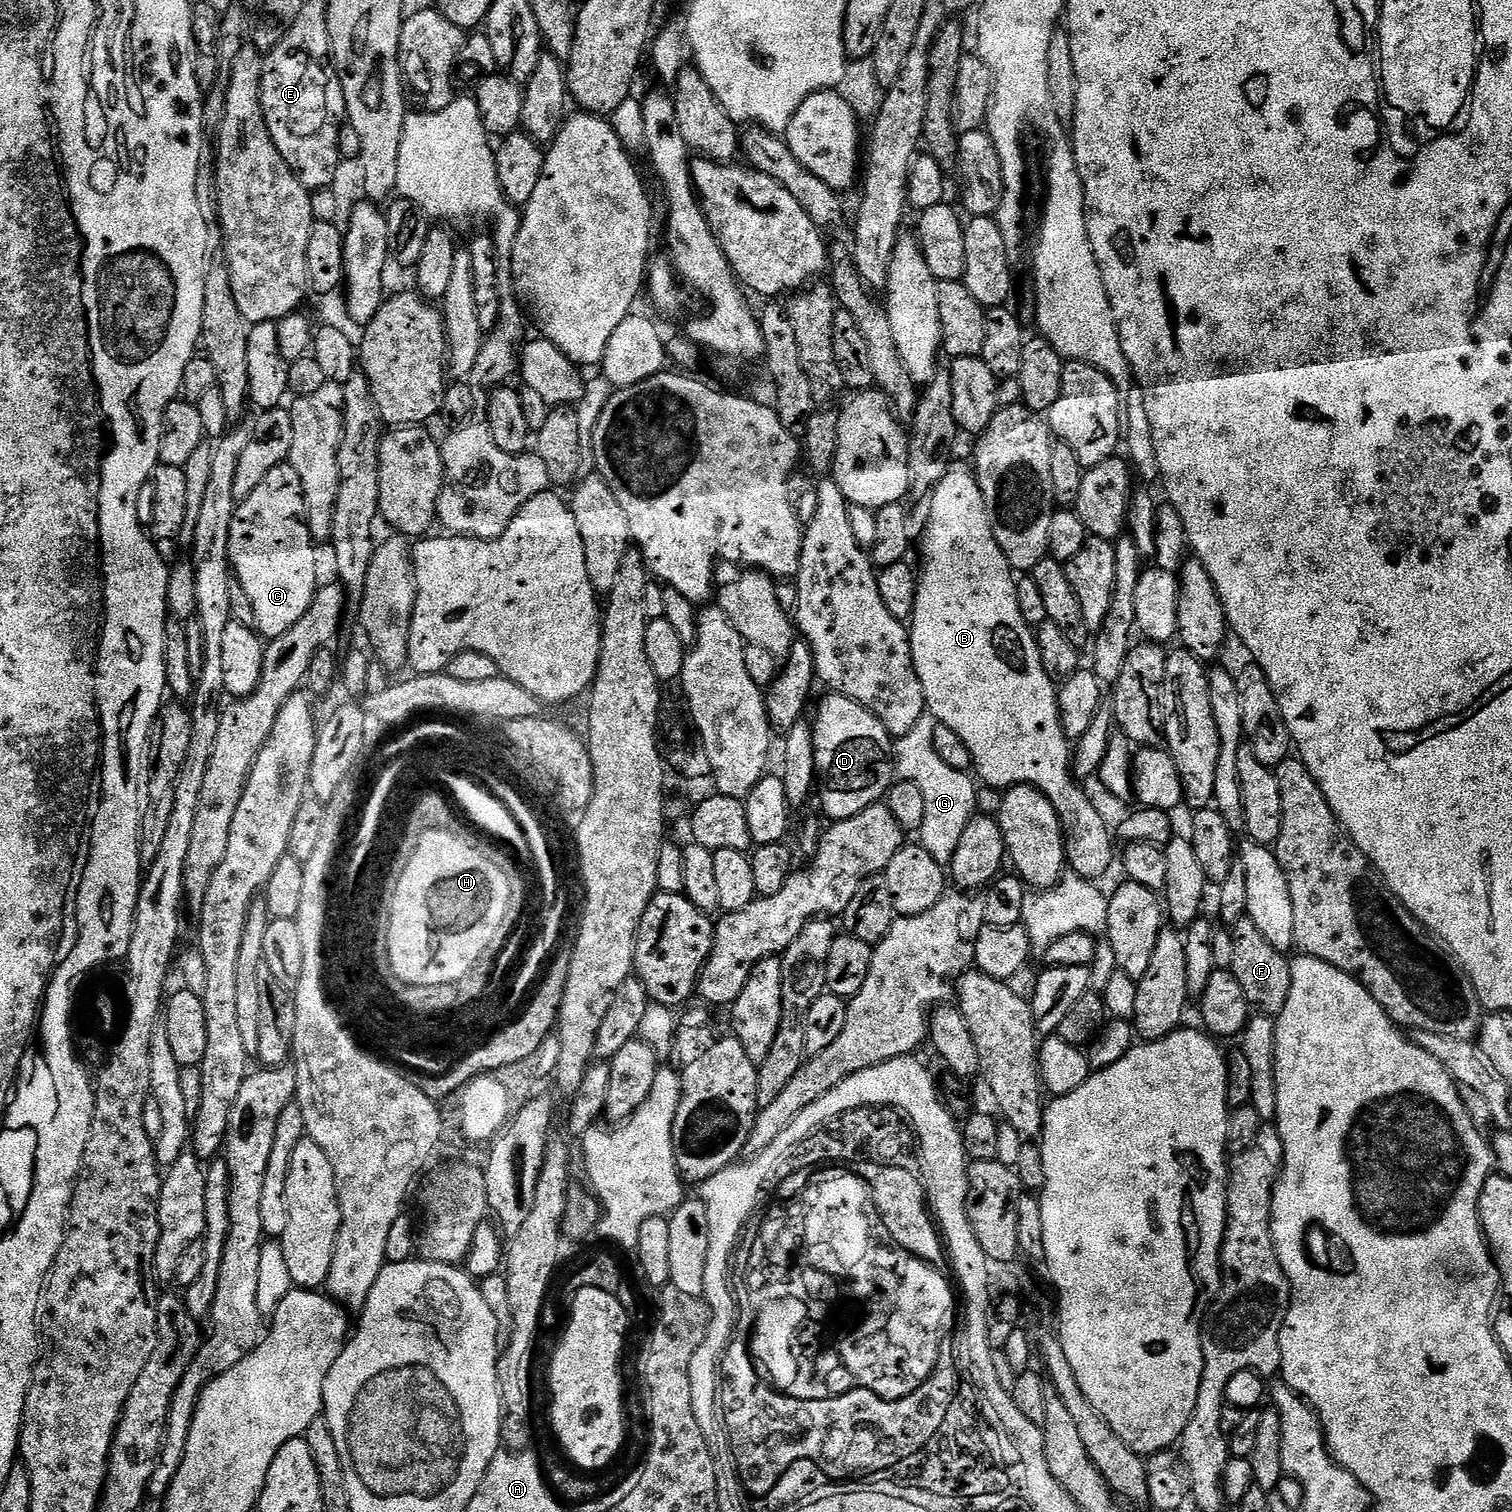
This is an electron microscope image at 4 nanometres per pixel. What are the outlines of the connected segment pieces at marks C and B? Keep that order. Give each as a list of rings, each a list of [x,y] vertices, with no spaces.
[[[285,462],[274,466],[270,470],[270,474],[266,474],[266,478],[262,478],[262,482],[258,482],[258,486],[254,486],[252,493],[245,500],[239,501],[236,506],[236,511],[232,514],[232,525],[230,526],[229,542],[228,542],[228,562],[231,571],[234,573],[234,579],[241,584],[242,590],[245,591],[245,596],[250,600],[253,606],[253,625],[255,631],[261,637],[271,638],[280,636],[288,630],[301,617],[308,604],[311,603],[311,598],[314,594],[312,588],[312,579],[315,578],[316,572],[312,569],[312,552],[308,547],[313,547],[314,541],[310,530],[308,529],[308,521],[304,510],[304,495],[302,494],[302,482],[298,478],[298,474],[292,469],[291,464]]]
[[[967,463],[965,464],[956,464],[953,468],[951,465],[930,492],[930,495],[932,495],[932,509],[928,512],[929,524],[924,528],[924,565],[918,568],[916,597],[912,607],[908,634],[908,645],[912,651],[912,669],[916,672],[916,680],[920,684],[920,694],[927,711],[939,724],[950,726],[950,730],[954,730],[954,734],[958,734],[958,738],[964,743],[968,751],[970,768],[974,773],[975,779],[981,785],[983,785],[982,783],[989,784],[990,787],[997,788],[997,790],[1012,788],[1016,784],[1029,784],[1032,788],[1037,788],[1038,791],[1043,792],[1049,802],[1051,802],[1057,819],[1061,821],[1060,830],[1064,834],[1064,854],[1070,861],[1071,867],[1073,864],[1074,867],[1080,868],[1076,870],[1078,870],[1081,877],[1096,878],[1092,876],[1098,875],[1112,860],[1112,844],[1108,841],[1110,828],[1104,825],[1104,820],[1100,817],[1099,810],[1092,805],[1091,798],[1075,784],[1077,781],[1069,770],[1070,744],[1060,725],[1060,709],[1056,707],[1057,685],[1054,683],[1053,677],[1044,671],[1039,659],[1034,658],[1033,653],[1030,651],[1029,641],[1028,644],[1024,641],[1023,630],[1025,631],[1026,625],[1020,618],[1020,607],[1016,601],[1014,572],[1009,568],[1003,552],[999,549],[998,542],[992,537],[988,519],[984,513],[980,487],[976,485],[973,469]]]

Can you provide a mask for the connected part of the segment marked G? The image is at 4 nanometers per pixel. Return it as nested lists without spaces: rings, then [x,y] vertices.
[[[923,726],[912,728],[905,736],[899,737],[895,744],[897,777],[900,780],[909,780],[922,796],[919,847],[927,852],[931,859],[947,862],[952,858],[966,822],[974,815],[972,807],[976,804],[977,785],[967,771],[946,766],[946,762],[942,762],[942,758],[934,754],[928,731]]]

